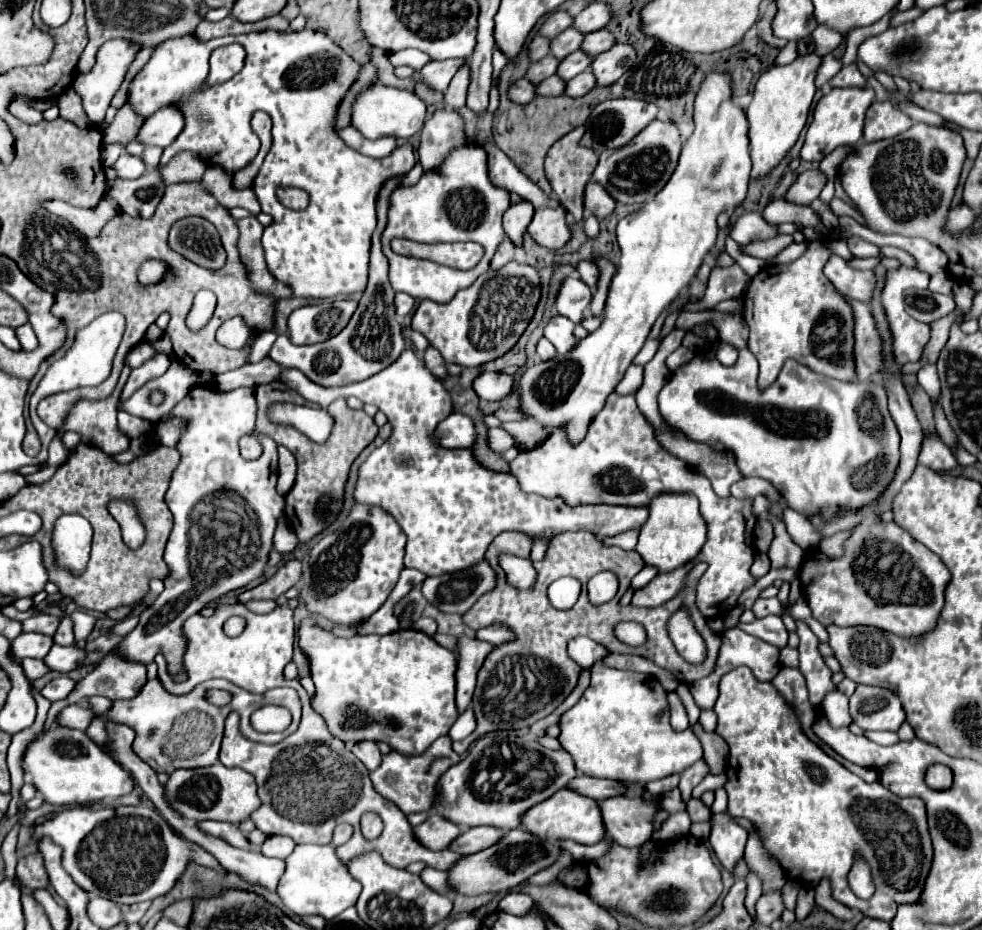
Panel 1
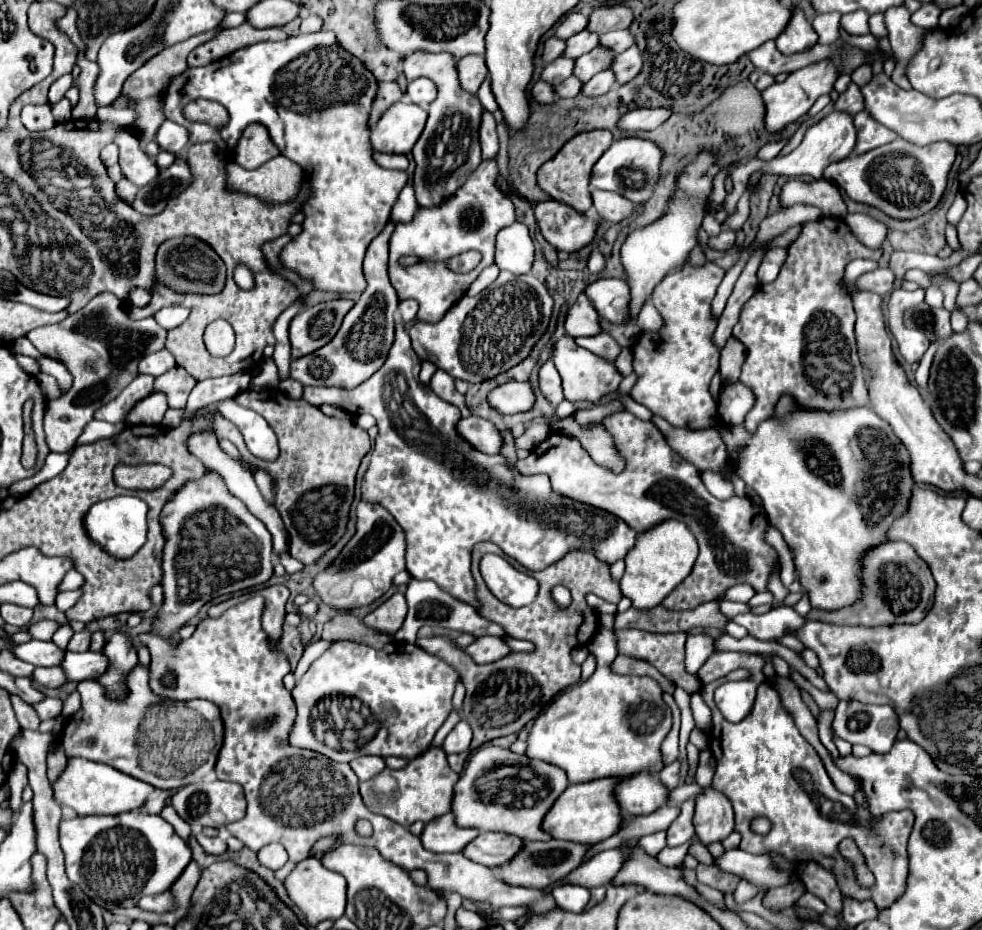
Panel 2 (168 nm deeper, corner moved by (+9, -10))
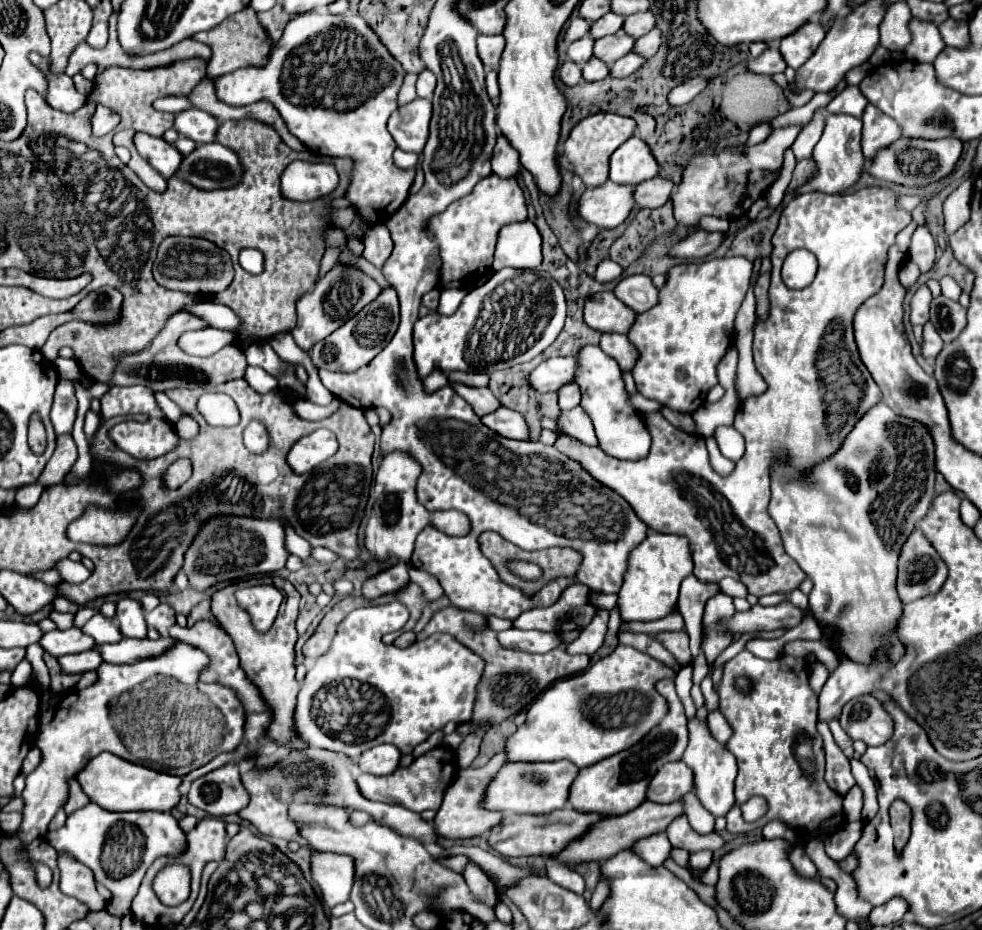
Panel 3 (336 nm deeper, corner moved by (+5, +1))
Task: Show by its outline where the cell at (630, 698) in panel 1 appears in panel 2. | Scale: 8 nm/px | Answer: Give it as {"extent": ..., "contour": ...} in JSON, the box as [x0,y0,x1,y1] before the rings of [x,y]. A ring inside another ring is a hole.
{"extent":[526,628,672,784],"contour":[[[598,628],[588,644],[588,650],[598,660],[596,672],[586,682],[578,682],[578,684],[562,690],[548,704],[548,708],[532,720],[526,756],[532,756],[534,760],[542,760],[542,762],[562,768],[568,774],[568,780],[572,784],[574,782],[590,782],[590,780],[598,780],[598,778],[606,778],[606,776],[626,778],[626,776],[634,776],[640,772],[658,774],[662,770],[660,744],[672,726],[670,708],[662,700],[662,690],[654,678],[632,676],[632,674],[620,676],[620,674],[612,672],[610,664],[618,656],[616,640],[618,638],[612,630]]]}

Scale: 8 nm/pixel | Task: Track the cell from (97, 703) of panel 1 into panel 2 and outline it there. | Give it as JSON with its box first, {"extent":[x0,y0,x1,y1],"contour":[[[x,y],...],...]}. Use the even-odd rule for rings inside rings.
{"extent":[63,691,81,718],"contour":[[[78,691],[73,692],[64,702],[63,702],[63,717],[69,718],[74,715],[81,708],[81,698]]]}

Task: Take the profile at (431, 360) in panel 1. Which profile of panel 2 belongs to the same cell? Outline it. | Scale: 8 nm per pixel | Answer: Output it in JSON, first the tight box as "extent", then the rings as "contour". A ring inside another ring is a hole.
{"extent":[430,370,470,416],"contour":[[[436,370],[436,374],[434,374],[432,380],[430,380],[430,388],[432,388],[434,394],[438,394],[442,400],[458,406],[460,412],[462,412],[462,416],[468,416],[468,414],[470,414],[470,410],[466,408],[466,398],[464,398],[464,394],[460,394],[460,392],[454,388],[454,378],[448,376],[446,372]]]}

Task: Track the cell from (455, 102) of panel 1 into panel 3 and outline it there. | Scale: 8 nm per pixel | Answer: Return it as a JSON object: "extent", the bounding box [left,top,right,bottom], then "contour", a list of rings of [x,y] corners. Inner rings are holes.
{"extent":[476,35,504,69],"contour":[[[478,35],[476,47],[478,47],[478,55],[484,67],[496,69],[502,49],[504,49],[504,37],[502,35]]]}

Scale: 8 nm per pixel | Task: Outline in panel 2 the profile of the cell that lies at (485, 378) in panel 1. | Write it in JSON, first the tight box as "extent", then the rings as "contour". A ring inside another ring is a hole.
{"extent":[488,382,536,414],"contour":[[[506,382],[494,388],[488,400],[490,406],[502,414],[518,414],[530,410],[536,402],[536,396],[530,382]]]}

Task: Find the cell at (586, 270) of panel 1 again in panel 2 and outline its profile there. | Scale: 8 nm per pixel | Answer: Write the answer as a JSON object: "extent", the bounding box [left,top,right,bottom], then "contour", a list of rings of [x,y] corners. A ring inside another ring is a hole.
{"extent":[586,278,630,324],"contour":[[[600,278],[586,288],[586,296],[592,300],[598,314],[612,324],[630,324],[630,286],[626,280]]]}

